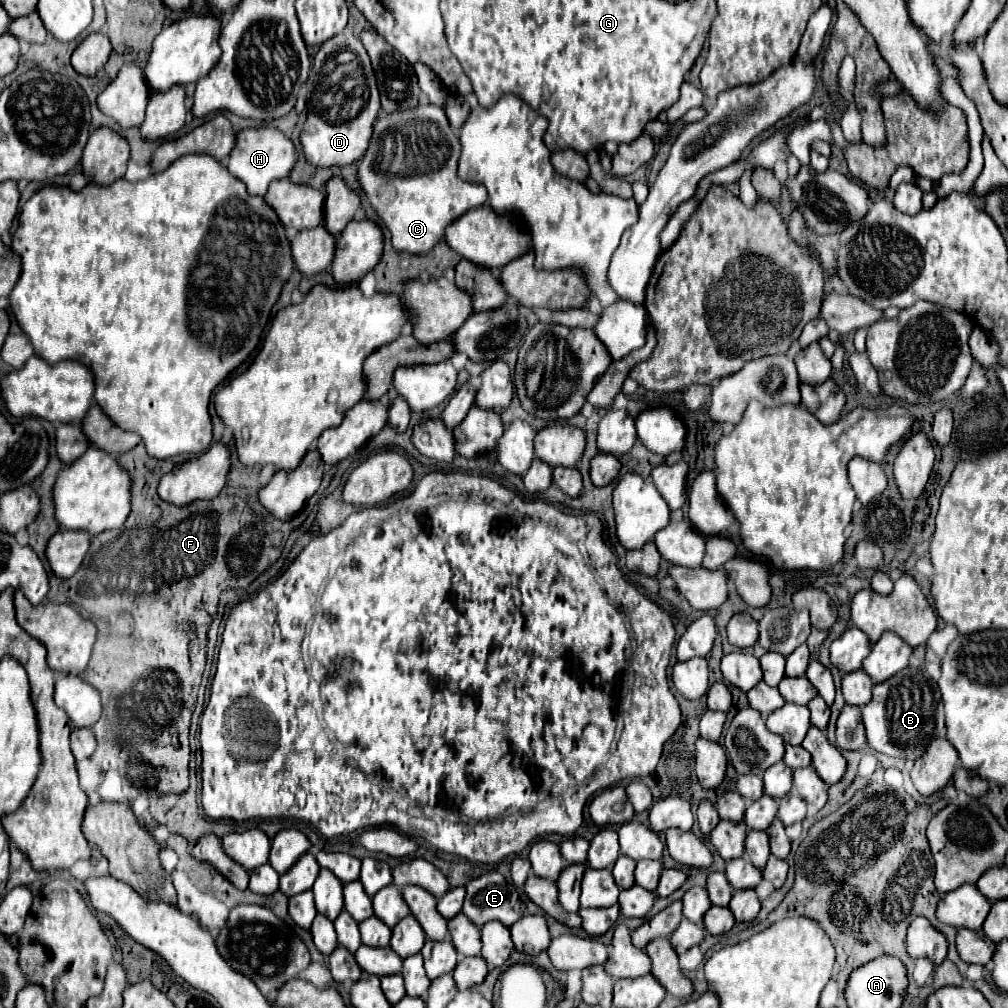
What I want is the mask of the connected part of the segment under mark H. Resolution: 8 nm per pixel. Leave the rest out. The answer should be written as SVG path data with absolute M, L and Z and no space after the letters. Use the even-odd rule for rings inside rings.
M262 125L262 127L242 129L238 133L236 147L230 153L228 169L234 177L238 177L248 187L250 195L264 195L268 185L274 179L284 179L290 175L296 161L298 161L298 151L296 151L296 145L292 143L292 139L272 125Z

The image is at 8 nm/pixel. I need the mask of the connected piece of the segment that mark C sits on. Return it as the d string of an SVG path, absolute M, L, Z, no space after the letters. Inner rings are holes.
M422 105L410 117L396 111L374 123L370 147L362 165L358 163L358 181L390 229L394 249L414 255L428 253L444 239L446 227L458 215L488 201L486 187L458 179L460 153L458 131L450 127L444 109L438 105Z

